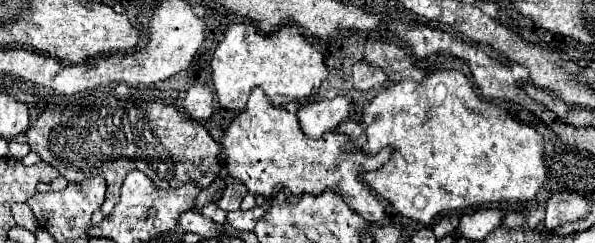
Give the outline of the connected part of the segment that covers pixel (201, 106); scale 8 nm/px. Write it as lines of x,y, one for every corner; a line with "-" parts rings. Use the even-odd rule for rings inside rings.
191,86
187,90
187,98
185,98
185,114
191,120
203,122
207,120
215,110
215,98
209,86

